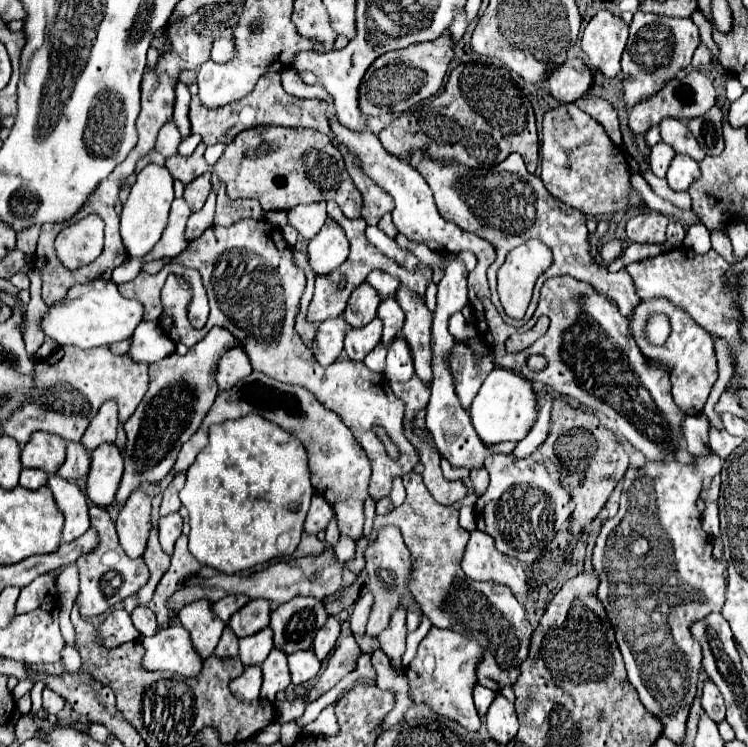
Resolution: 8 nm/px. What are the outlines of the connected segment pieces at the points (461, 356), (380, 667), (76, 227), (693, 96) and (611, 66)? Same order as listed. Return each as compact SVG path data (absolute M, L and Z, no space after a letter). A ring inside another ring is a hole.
M457 341L453 355L451 355L451 369L453 369L453 377L455 377L457 397L459 397L461 405L465 409L469 409L469 405L471 405L473 397L477 395L481 383L485 381L485 377L493 369L493 363L489 357L485 357L481 361L481 365L477 365L471 349L465 343Z
M377 649L373 653L371 661L373 661L373 669L377 673L377 679L375 679L377 687L379 689L393 689L397 693L397 705L385 717L385 723L383 723L383 729L391 729L393 725L397 725L405 717L407 709L415 707L415 701L413 701L413 697L409 697L411 693L409 693L407 677L401 671L395 671L389 657L381 649Z
M95 213L61 229L55 239L55 251L69 269L89 265L103 249L103 221Z
M693 69L691 73L687 73L683 79L671 79L667 81L665 89L657 91L655 95L643 99L641 103L637 103L631 113L629 113L629 129L635 133L635 135L643 135L647 133L653 125L659 125L659 121L667 115L671 117L677 117L677 119L693 119L693 117L699 117L699 115L705 115L713 105L715 105L715 99L717 99L717 91L713 87L713 81L703 73L703 71L697 71Z
M599 11L591 17L583 29L581 49L589 57L591 65L599 69L607 79L615 79L621 73L621 55L627 43L627 25L611 11Z

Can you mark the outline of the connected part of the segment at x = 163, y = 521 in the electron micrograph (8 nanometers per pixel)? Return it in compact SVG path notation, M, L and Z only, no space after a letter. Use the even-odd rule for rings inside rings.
M171 513L159 519L159 541L165 553L173 553L173 545L179 539L183 529L183 519L179 513Z

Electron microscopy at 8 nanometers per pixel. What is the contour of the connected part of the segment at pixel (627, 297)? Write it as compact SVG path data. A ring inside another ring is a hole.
M415 151L409 157L409 165L415 167L429 183L435 195L435 205L441 213L443 219L455 223L463 231L471 231L483 239L487 239L491 245L495 245L497 259L489 267L487 277L489 277L489 287L491 287L491 301L503 320L511 327L523 327L531 315L535 313L539 302L541 285L549 277L557 275L571 275L579 281L585 281L593 285L597 291L601 291L605 297L617 303L619 311L629 317L633 313L633 305L639 301L639 297L633 293L633 281L629 281L629 275L621 271L621 275L607 271L605 265L597 265L589 257L589 243L587 243L587 227L585 227L585 215L555 197L547 193L543 183L539 181L537 175L531 175L525 169L523 157L519 153L511 153L503 163L491 167L491 169L465 169L463 165L457 163L441 163L441 161L431 161L427 159L421 151ZM529 239L539 239L543 241L551 251L553 251L553 263L551 267L537 279L533 289L532 299L525 317L515 320L508 317L501 307L499 295L497 295L497 271L503 265L507 253L519 245L523 245Z

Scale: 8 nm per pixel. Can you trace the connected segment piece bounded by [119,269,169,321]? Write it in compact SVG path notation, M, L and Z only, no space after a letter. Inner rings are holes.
M161 269L155 275L149 275L145 271L141 271L133 281L119 285L119 293L123 297L135 299L135 301L139 301L145 307L143 321L155 321L161 315L159 293L161 293L161 287L163 287L167 275L169 275L169 269ZM123 287L127 289L127 293L123 291Z

